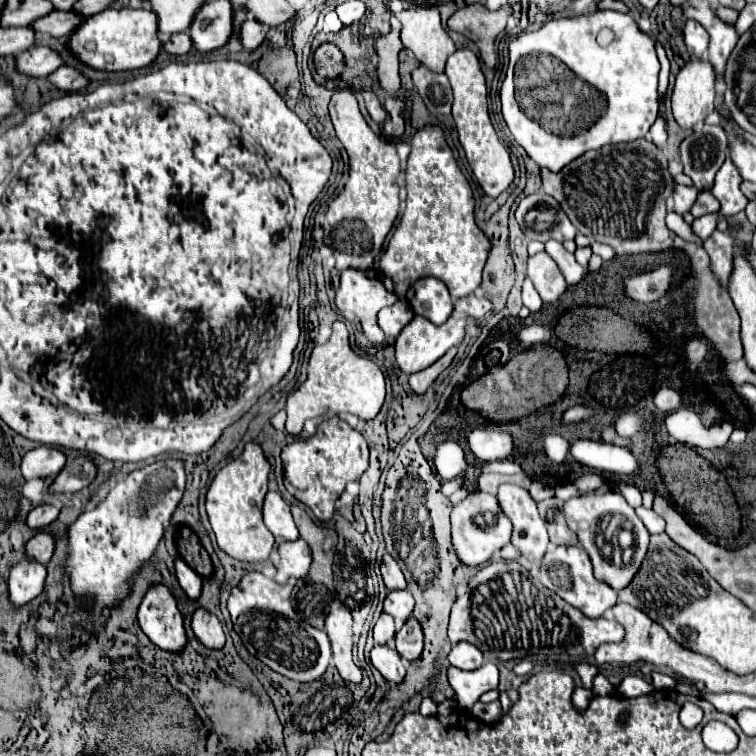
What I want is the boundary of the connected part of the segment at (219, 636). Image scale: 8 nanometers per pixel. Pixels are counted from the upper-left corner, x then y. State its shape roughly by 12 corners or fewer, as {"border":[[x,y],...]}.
{"border":[[197,609],[191,623],[207,649],[223,649],[225,633],[215,615]]}

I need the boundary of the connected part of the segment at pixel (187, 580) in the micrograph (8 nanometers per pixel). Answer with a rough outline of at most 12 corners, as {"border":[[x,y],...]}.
{"border":[[179,557],[175,571],[191,601],[201,597],[203,579]]}

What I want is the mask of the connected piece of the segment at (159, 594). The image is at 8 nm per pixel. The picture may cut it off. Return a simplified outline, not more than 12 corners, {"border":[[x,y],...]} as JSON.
{"border":[[153,585],[139,625],[159,649],[181,653],[183,617],[171,591]]}

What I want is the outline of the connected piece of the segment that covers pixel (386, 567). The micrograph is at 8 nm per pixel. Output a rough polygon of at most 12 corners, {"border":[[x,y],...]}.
{"border":[[387,553],[381,575],[389,591],[405,589],[405,577],[397,561]]}

